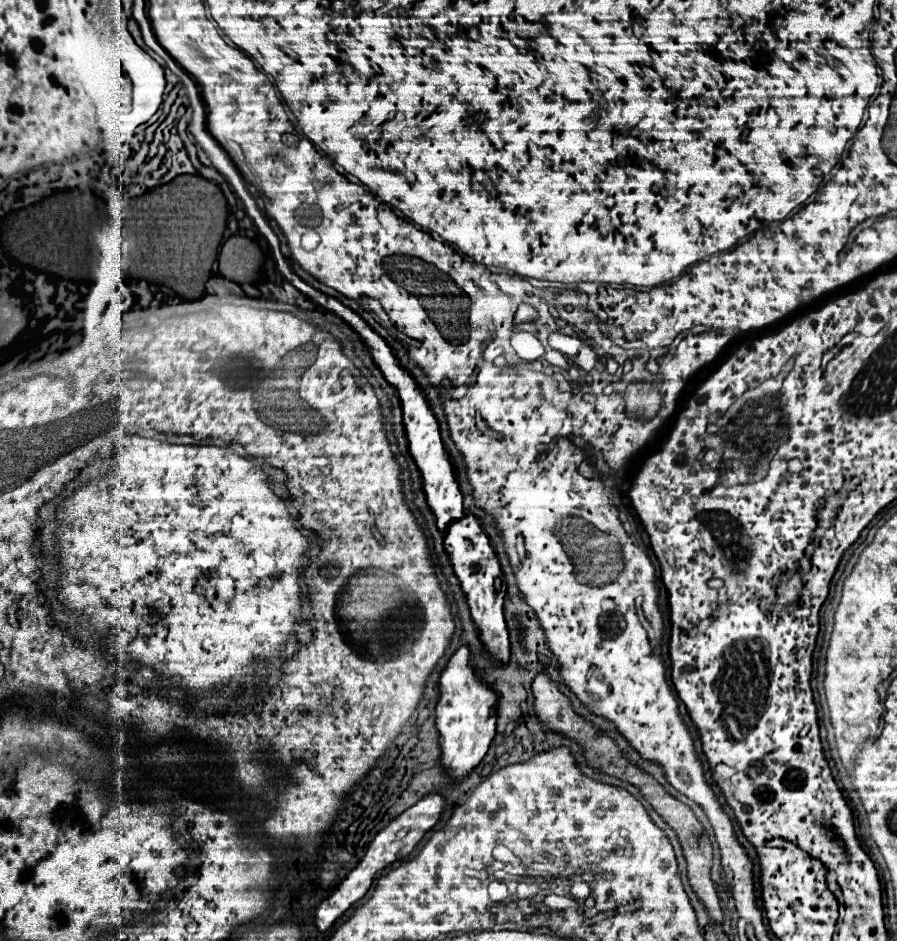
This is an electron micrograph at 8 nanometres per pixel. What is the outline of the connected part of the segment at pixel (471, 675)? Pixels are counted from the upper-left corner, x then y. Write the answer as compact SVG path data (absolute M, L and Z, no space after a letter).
M462 644L440 676L440 700L436 704L436 728L440 732L442 764L450 776L464 778L480 764L496 734L496 720L498 694L484 678L478 676L476 668L472 666L470 648Z

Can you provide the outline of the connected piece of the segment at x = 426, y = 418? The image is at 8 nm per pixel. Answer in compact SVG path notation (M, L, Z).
M256 206L256 228L258 228L258 232L262 234L262 238L268 242L268 246L270 246L270 250L272 250L272 254L274 254L276 266L278 266L278 270L284 274L284 278L286 278L292 286L296 286L302 294L306 294L310 300L314 300L318 306L322 306L324 310L330 310L330 312L338 314L340 318L344 318L344 320L362 336L362 340L364 340L366 346L370 348L372 358L374 358L374 362L378 364L378 368L382 370L382 374L384 374L384 378L388 380L388 384L392 384L394 388L398 388L398 396L400 396L400 400L402 400L404 426L406 426L406 436L408 436L408 444L410 444L410 454L412 454L416 466L420 468L420 474L422 474L422 480L424 480L424 492L426 492L428 506L430 506L432 512L436 514L436 526L438 526L440 532L444 532L452 520L458 520L458 518L464 516L464 512L462 512L462 492L460 492L460 488L458 488L458 478L456 478L456 472L454 472L454 464L452 464L452 460L450 460L450 454L446 452L446 448L444 448L444 444L442 444L438 420L436 420L436 416L432 414L430 404L428 404L428 400L426 400L422 388L418 386L418 382L414 380L414 376L412 376L408 370L404 370L404 368L400 366L400 362L398 362L394 350L386 344L386 340L384 340L378 332L374 332L354 310L350 310L348 306L344 306L340 300L330 298L330 296L322 294L320 290L312 288L312 286L306 284L298 274L294 274L294 270L290 268L290 264L286 262L286 258L284 258L282 252L280 252L280 240L278 240L276 232L270 228L268 218L260 212L258 206Z

